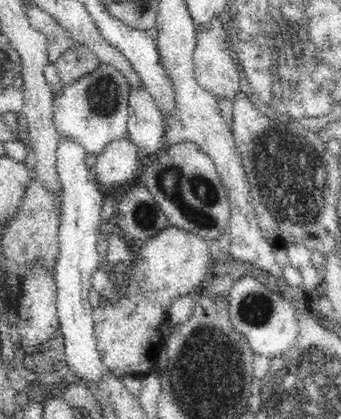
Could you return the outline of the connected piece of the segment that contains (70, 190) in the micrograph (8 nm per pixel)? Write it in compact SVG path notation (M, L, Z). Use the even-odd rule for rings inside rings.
M61 140L59 147L57 147L57 170L59 170L59 178L61 178L61 184L63 184L63 217L59 222L59 261L57 261L57 267L55 267L56 281L56 312L58 315L58 321L60 328L63 330L63 334L66 338L67 356L68 356L68 368L75 372L75 375L85 383L95 383L97 379L101 379L101 375L105 373L105 367L101 361L101 355L96 347L95 336L95 322L93 321L93 307L91 307L91 301L89 301L89 289L91 289L91 277L93 273L100 269L102 250L99 248L98 239L98 227L101 225L101 200L105 193L101 192L89 172L86 161L87 155L80 145L68 140Z

